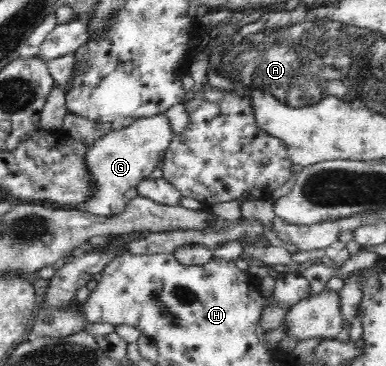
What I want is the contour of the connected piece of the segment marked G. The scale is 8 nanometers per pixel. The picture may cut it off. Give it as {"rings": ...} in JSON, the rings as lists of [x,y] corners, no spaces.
{"rings":[[[163,113],[138,117],[127,127],[99,136],[86,153],[86,162],[96,183],[96,194],[91,201],[85,203],[85,211],[105,217],[121,214],[128,201],[123,196],[125,192],[148,178],[164,159],[175,135],[171,119],[167,113]]]}

